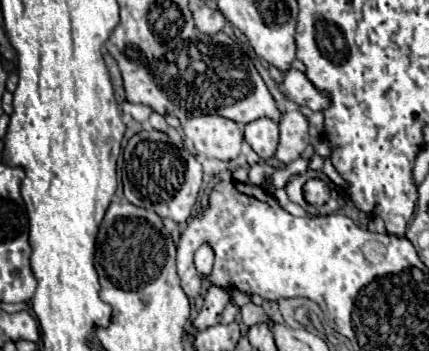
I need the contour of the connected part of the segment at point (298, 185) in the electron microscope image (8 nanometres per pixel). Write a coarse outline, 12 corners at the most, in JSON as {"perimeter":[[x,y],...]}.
{"perimeter":[[306,172],[286,184],[288,198],[310,214],[318,214],[316,206],[304,200],[304,184],[308,178],[324,178],[320,172]]}

